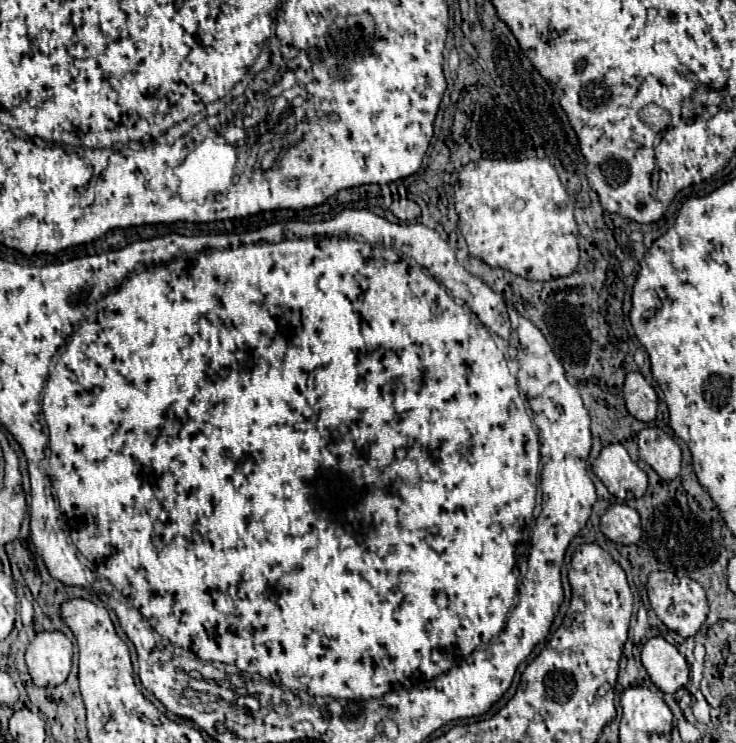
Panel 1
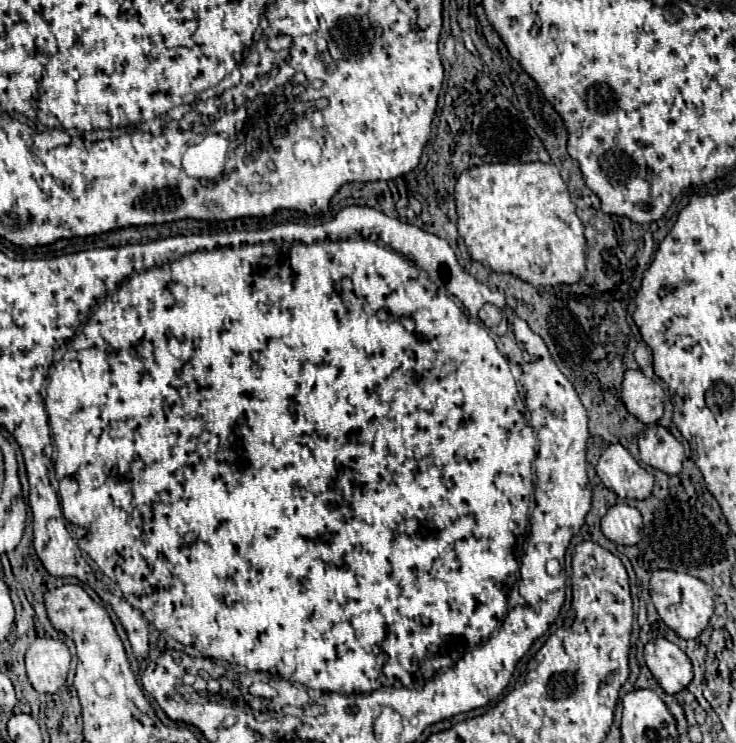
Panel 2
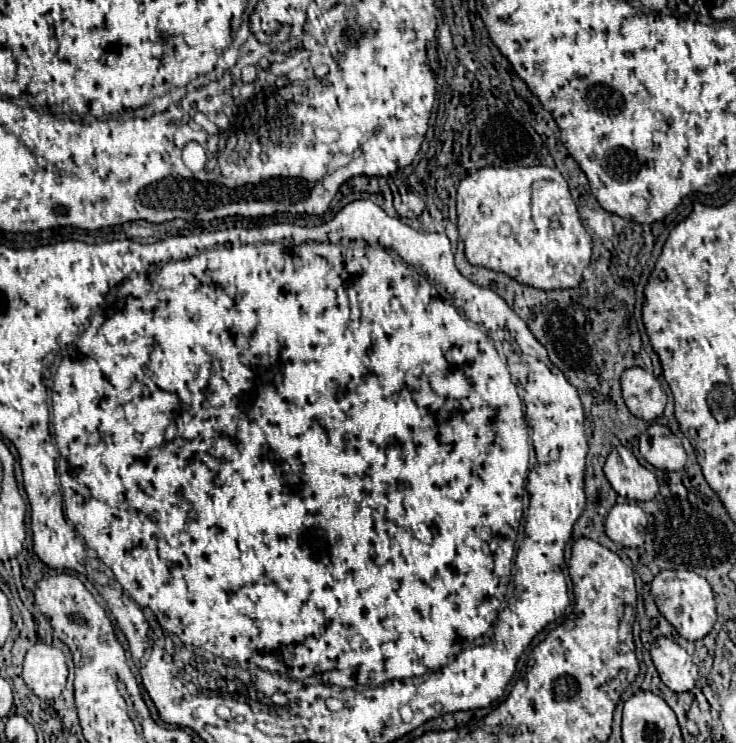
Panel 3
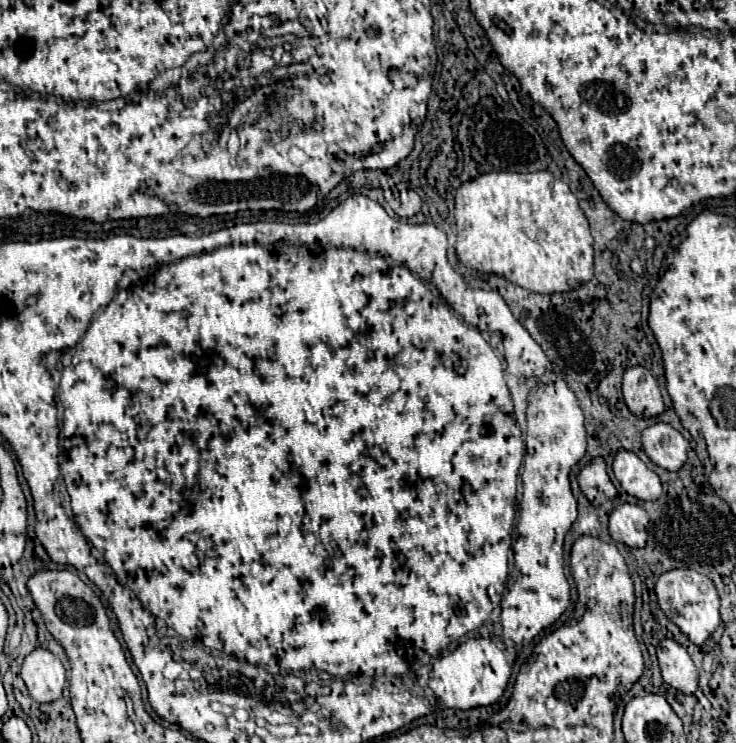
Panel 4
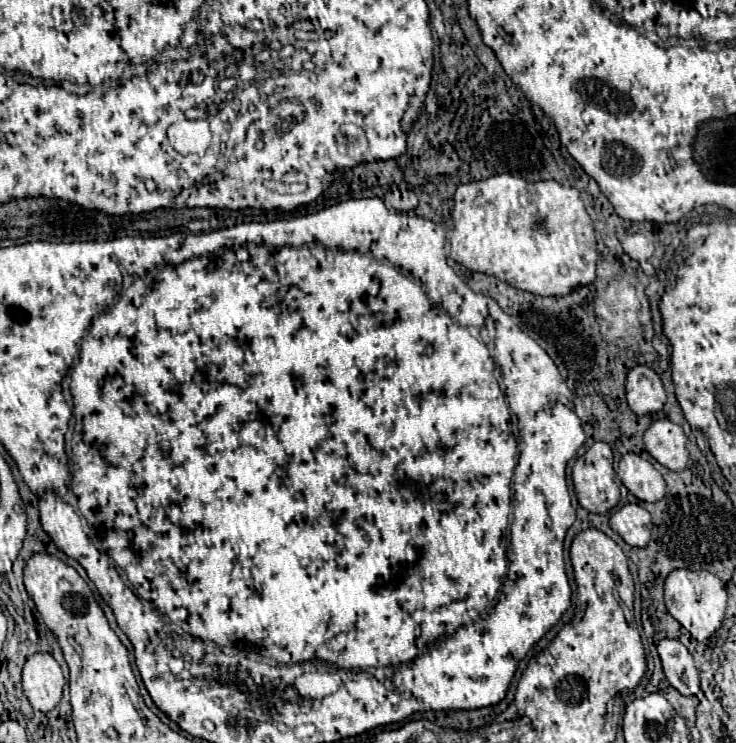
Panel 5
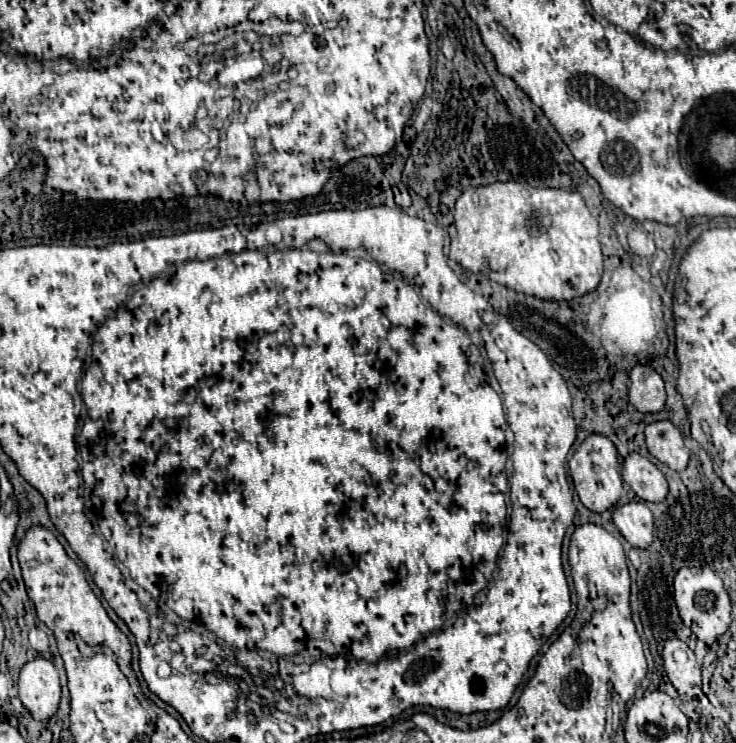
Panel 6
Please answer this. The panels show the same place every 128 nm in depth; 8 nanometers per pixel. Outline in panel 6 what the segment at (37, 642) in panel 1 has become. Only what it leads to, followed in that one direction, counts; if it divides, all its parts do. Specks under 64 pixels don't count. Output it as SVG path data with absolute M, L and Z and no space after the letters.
M34 658L20 670L20 700L36 720L48 720L60 704L58 668L46 658Z

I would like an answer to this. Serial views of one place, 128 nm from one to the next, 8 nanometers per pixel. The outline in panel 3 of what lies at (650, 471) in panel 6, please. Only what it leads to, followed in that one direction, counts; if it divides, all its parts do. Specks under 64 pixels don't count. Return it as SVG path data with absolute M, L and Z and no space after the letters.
M624 446L612 448L604 464L604 474L618 496L630 500L652 500L658 492L656 476L636 460L632 450Z

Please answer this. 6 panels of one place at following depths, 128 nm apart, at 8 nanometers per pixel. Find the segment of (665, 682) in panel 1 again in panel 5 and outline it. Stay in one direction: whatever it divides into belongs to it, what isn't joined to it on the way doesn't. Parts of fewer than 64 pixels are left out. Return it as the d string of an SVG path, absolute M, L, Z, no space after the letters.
M660 640L658 654L668 682L682 696L696 696L700 692L700 674L688 648L678 640Z

